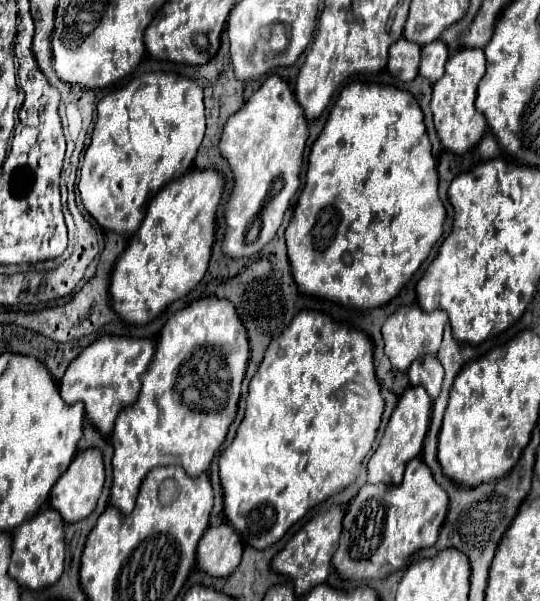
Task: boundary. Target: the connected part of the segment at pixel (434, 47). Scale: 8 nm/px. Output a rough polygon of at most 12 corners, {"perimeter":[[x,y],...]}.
{"perimeter":[[441,39],[421,47],[419,75],[435,83],[449,51]]}

